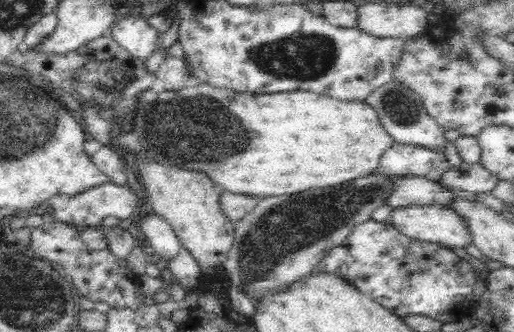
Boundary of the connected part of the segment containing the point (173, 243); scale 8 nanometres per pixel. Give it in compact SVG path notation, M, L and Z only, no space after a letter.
M149 213L145 217L141 222L142 232L150 246L155 248L154 258L169 261L183 247L179 238L175 236L170 224L157 214Z

